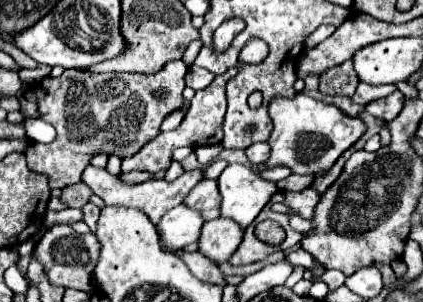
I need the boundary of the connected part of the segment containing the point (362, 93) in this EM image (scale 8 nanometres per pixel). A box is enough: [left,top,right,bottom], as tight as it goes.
[353,81,397,105]

